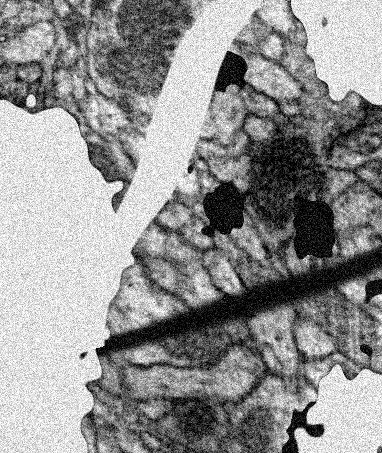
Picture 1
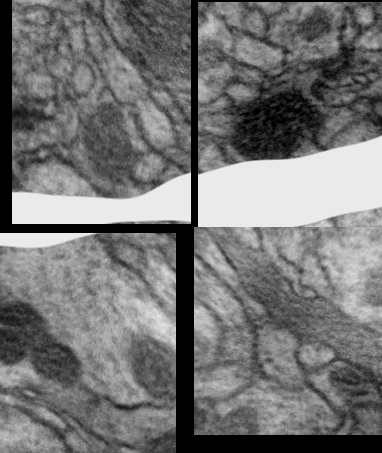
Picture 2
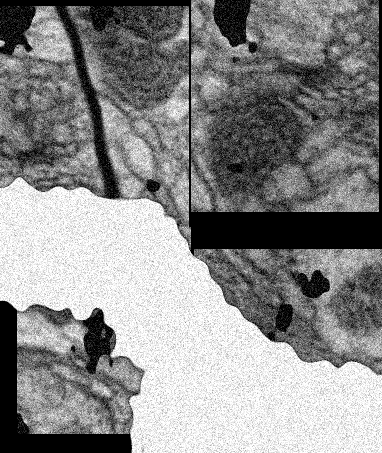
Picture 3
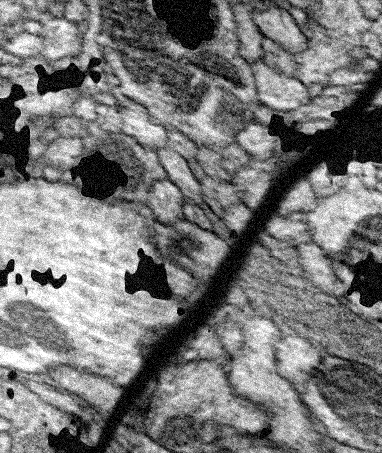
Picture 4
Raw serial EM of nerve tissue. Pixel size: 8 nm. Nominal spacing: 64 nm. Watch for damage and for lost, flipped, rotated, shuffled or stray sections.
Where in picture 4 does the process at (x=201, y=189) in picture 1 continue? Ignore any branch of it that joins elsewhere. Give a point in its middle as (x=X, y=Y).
(x=217, y=193)

